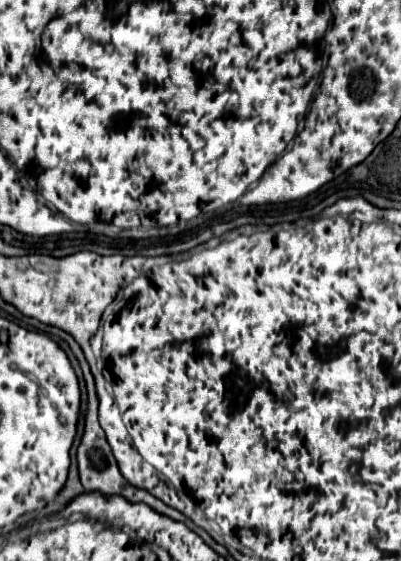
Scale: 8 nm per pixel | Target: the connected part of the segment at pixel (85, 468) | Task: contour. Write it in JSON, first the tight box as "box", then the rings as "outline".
{"box":[77,432,190,525],"outline":[[[83,432],[80,445],[77,448],[78,472],[84,491],[102,491],[104,495],[114,495],[114,493],[118,493],[118,495],[126,497],[128,501],[144,501],[144,503],[150,505],[154,511],[158,511],[158,513],[162,513],[162,515],[168,515],[170,519],[176,519],[176,521],[182,521],[182,523],[190,525],[190,523],[188,523],[188,517],[184,517],[180,511],[168,507],[168,505],[162,503],[160,499],[154,499],[154,495],[150,495],[148,491],[142,491],[142,489],[138,489],[138,487],[126,483],[126,479],[122,479],[122,473],[120,473],[120,469],[118,469],[118,465],[116,465],[116,461],[114,461],[111,448],[108,447],[108,445],[104,445],[104,443],[108,443],[107,439],[103,441],[101,451],[104,455],[107,455],[108,465],[106,465],[106,469],[98,471],[92,463],[88,461],[88,453],[90,453],[90,449],[94,447],[95,441],[96,439],[94,439],[94,437],[88,439]]]}

